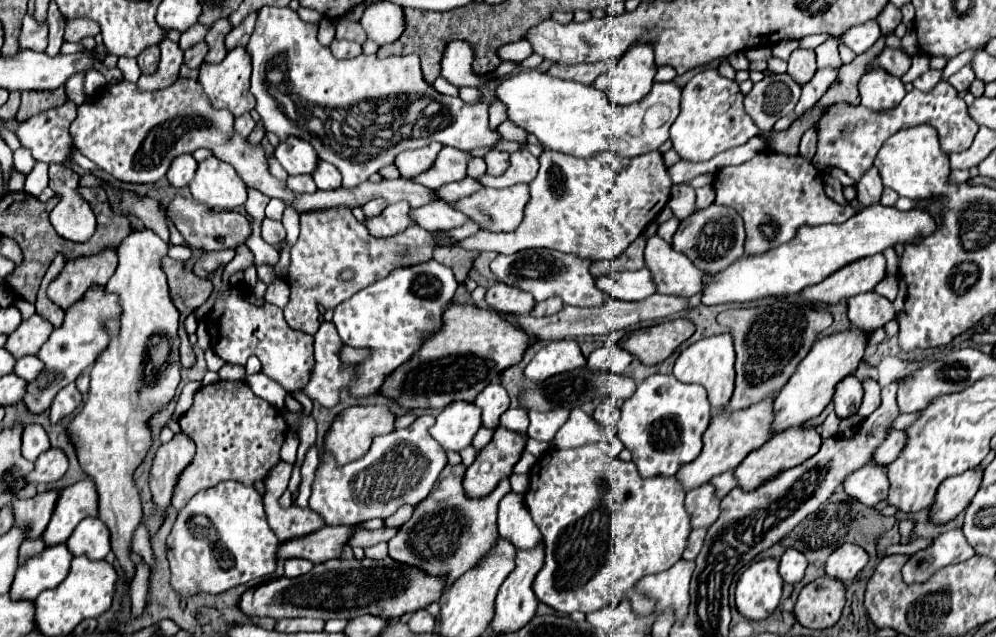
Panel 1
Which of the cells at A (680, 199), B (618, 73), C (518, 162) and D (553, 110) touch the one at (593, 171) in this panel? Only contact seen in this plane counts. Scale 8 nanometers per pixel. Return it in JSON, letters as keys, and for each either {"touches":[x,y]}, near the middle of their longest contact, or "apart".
{"A":{"touches":[669,195]},"B":"apart","C":{"touches":[537,172]},"D":{"touches":[600,151]}}

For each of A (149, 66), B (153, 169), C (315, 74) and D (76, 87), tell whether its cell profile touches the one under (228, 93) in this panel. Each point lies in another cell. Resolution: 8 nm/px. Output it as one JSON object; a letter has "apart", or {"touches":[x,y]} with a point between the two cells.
{"A":"apart","B":{"touches":[211,101]},"C":{"touches":[250,76]},"D":"apart"}

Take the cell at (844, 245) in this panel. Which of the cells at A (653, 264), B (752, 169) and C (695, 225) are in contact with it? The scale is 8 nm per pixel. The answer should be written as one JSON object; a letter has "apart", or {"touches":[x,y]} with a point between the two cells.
{"A":{"touches":[701,282]},"B":{"touches":[797,231]},"C":{"touches":[726,266]}}

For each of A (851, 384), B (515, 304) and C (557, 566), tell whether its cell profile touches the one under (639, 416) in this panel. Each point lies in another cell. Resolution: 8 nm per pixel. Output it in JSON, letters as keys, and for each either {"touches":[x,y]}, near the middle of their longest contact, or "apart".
{"A":"apart","B":"apart","C":{"touches":[649,477]}}

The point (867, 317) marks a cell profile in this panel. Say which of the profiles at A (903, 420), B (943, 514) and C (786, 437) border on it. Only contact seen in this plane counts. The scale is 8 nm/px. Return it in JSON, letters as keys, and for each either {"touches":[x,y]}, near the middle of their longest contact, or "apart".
{"A":"apart","B":"apart","C":"apart"}

